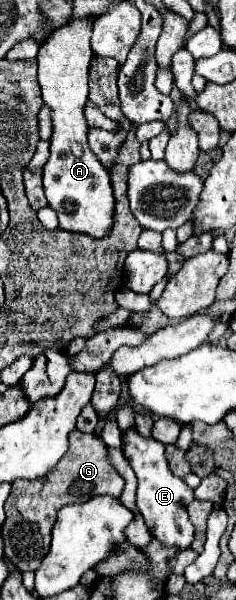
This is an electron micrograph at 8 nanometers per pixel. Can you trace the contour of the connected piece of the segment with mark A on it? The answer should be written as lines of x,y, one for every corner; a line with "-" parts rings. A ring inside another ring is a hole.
78,18
78,22
70,22
66,26
62,26
60,30
56,30
38,50
38,84
42,88
42,100
44,104
52,110
52,138
50,138
50,158
44,164
44,192
48,198
48,204
58,212
58,220
60,220
60,228
68,230
68,232
76,232
76,234
88,234
92,238
104,238
106,234
110,234
110,226
114,224
114,194
112,194
112,184
110,184
110,176
108,170
100,164
100,160
94,156
94,152
88,148
88,124
84,118
84,102
88,100
88,70
90,70
90,60
94,56
92,48
90,48
90,34
92,34
92,26
94,26
94,18

